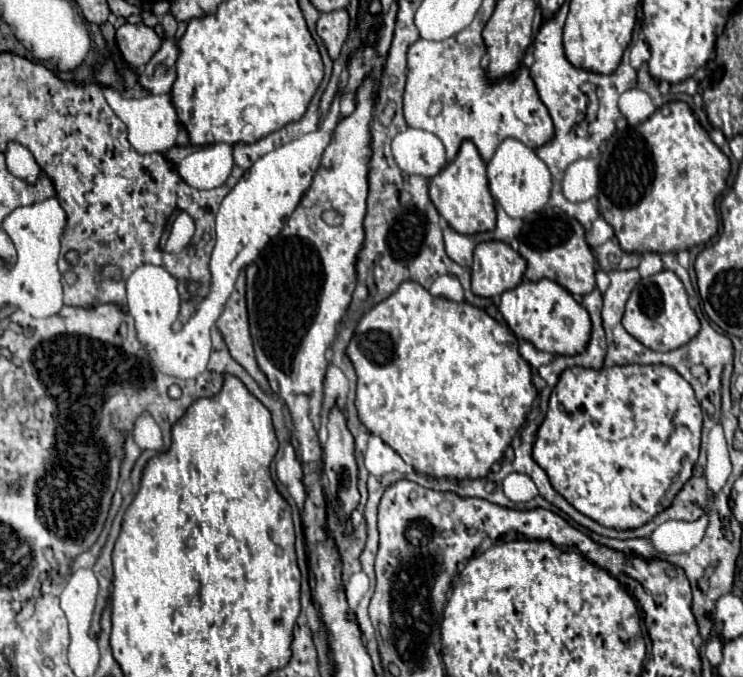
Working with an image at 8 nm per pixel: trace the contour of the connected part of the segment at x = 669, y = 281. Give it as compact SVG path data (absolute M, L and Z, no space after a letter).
M668 269L648 279L640 279L626 303L622 325L632 337L636 337L642 345L646 345L652 351L678 349L700 331L700 321L694 309L688 305L688 295L682 281L676 277L676 273Z

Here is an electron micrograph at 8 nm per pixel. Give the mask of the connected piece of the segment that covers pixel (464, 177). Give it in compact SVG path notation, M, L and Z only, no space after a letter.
M464 141L458 151L458 157L448 163L444 171L430 179L430 201L434 203L438 213L450 223L450 227L462 235L484 233L496 227L496 209L488 189L486 163L482 161L474 143Z

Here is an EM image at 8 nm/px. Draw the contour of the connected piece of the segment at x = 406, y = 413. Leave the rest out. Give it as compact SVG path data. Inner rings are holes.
M414 281L402 283L388 299L380 301L372 307L356 325L354 337L348 345L348 357L354 363L358 375L358 389L356 389L356 409L360 421L372 435L378 435L384 443L388 443L408 465L412 465L422 475L434 475L438 479L484 479L488 477L494 463L502 461L504 451L510 447L512 439L518 435L522 425L526 423L526 415L532 409L534 399L538 397L538 389L532 383L532 367L518 351L516 335L504 325L490 317L484 309L478 309L470 303L456 303L450 299L434 297L424 287Z

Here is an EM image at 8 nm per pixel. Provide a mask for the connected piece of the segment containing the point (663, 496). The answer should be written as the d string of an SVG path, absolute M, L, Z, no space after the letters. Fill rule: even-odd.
M628 365L628 367L604 367L600 371L594 369L584 369L584 367L572 367L566 369L560 375L560 381L556 385L556 389L552 391L550 403L548 403L548 413L546 419L540 425L540 431L536 433L536 443L534 443L534 459L536 463L548 473L552 487L572 505L576 507L580 513L584 513L586 517L594 519L596 523L610 527L610 529L636 529L646 525L648 521L654 519L654 515L662 513L664 509L668 509L674 501L674 497L678 495L678 491L688 483L688 479L692 477L692 469L698 461L698 453L700 453L700 433L702 433L702 409L694 397L692 385L682 379L680 375L676 375L676 371L672 371L672 367L640 367L640 365Z

